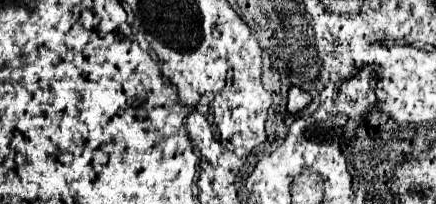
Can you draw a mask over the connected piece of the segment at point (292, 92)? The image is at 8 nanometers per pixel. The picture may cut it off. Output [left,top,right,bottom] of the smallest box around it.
[287,87,311,113]

